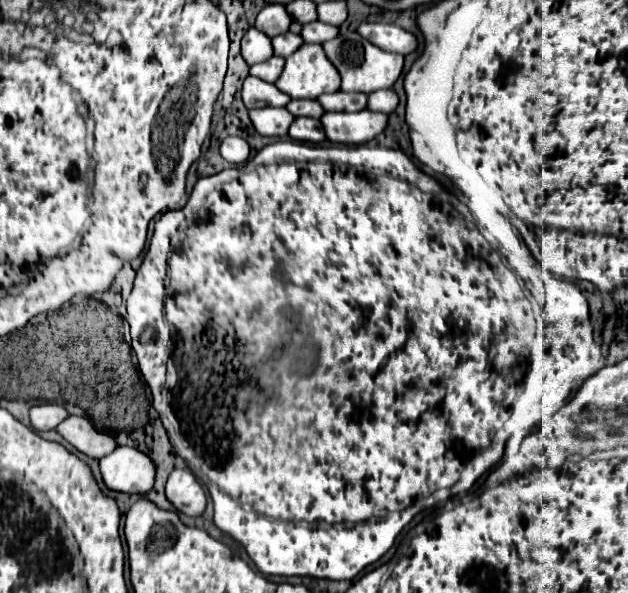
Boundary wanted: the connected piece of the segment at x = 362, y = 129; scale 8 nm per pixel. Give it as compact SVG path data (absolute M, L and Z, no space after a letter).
M368 109L356 113L324 113L320 117L326 137L332 143L344 145L368 143L384 131L386 121L388 117L384 113L374 113Z

